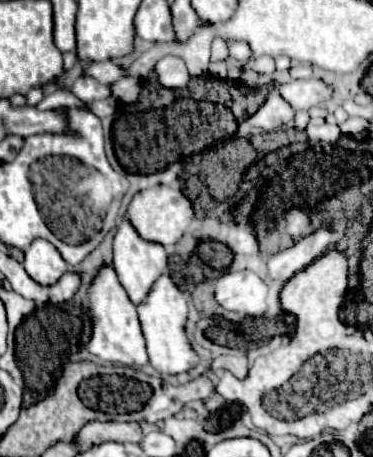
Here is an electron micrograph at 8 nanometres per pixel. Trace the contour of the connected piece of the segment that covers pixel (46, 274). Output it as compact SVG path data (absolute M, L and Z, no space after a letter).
M36 239L26 249L22 265L26 273L40 285L54 285L68 271L68 263L62 259L58 249L44 239Z

